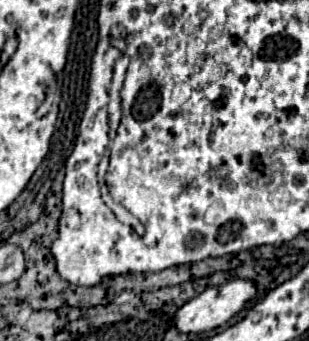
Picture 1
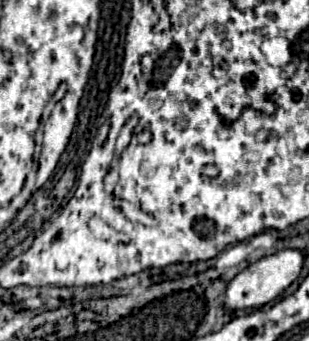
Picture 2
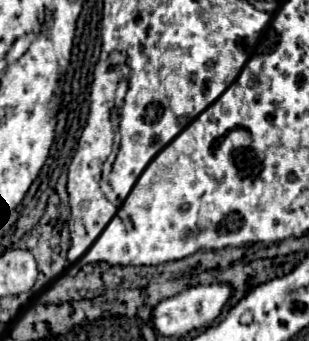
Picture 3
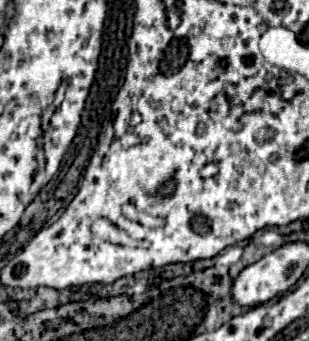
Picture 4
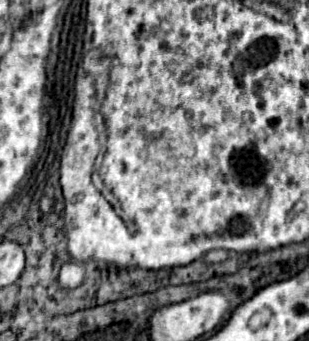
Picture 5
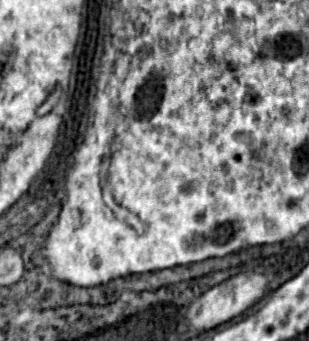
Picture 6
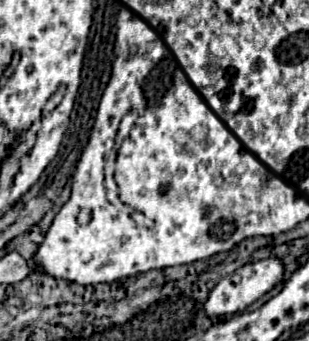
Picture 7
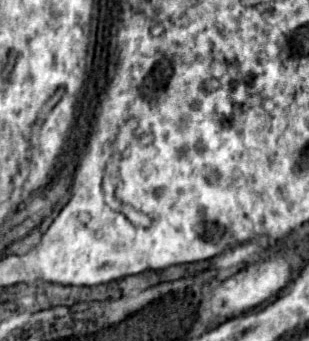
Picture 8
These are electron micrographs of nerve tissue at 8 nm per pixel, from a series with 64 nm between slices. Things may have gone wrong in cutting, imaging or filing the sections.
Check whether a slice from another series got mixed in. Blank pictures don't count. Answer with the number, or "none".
none

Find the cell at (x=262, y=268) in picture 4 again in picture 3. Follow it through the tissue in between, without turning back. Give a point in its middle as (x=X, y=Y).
(x=200, y=305)

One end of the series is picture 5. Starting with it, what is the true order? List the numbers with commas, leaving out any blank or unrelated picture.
5, 3, 1, 6, 7, 8, 2, 4

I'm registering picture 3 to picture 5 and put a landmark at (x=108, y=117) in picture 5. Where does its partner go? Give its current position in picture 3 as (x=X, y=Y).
(x=118, y=124)

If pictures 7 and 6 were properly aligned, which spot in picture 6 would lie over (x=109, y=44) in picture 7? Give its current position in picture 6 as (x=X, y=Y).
(x=104, y=51)

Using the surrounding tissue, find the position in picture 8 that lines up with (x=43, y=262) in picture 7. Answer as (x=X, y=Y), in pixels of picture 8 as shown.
(x=40, y=264)

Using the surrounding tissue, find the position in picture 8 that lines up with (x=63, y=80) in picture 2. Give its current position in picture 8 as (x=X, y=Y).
(x=63, y=82)

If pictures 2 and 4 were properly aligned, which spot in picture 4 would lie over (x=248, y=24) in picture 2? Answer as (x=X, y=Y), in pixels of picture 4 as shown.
(x=249, y=21)

